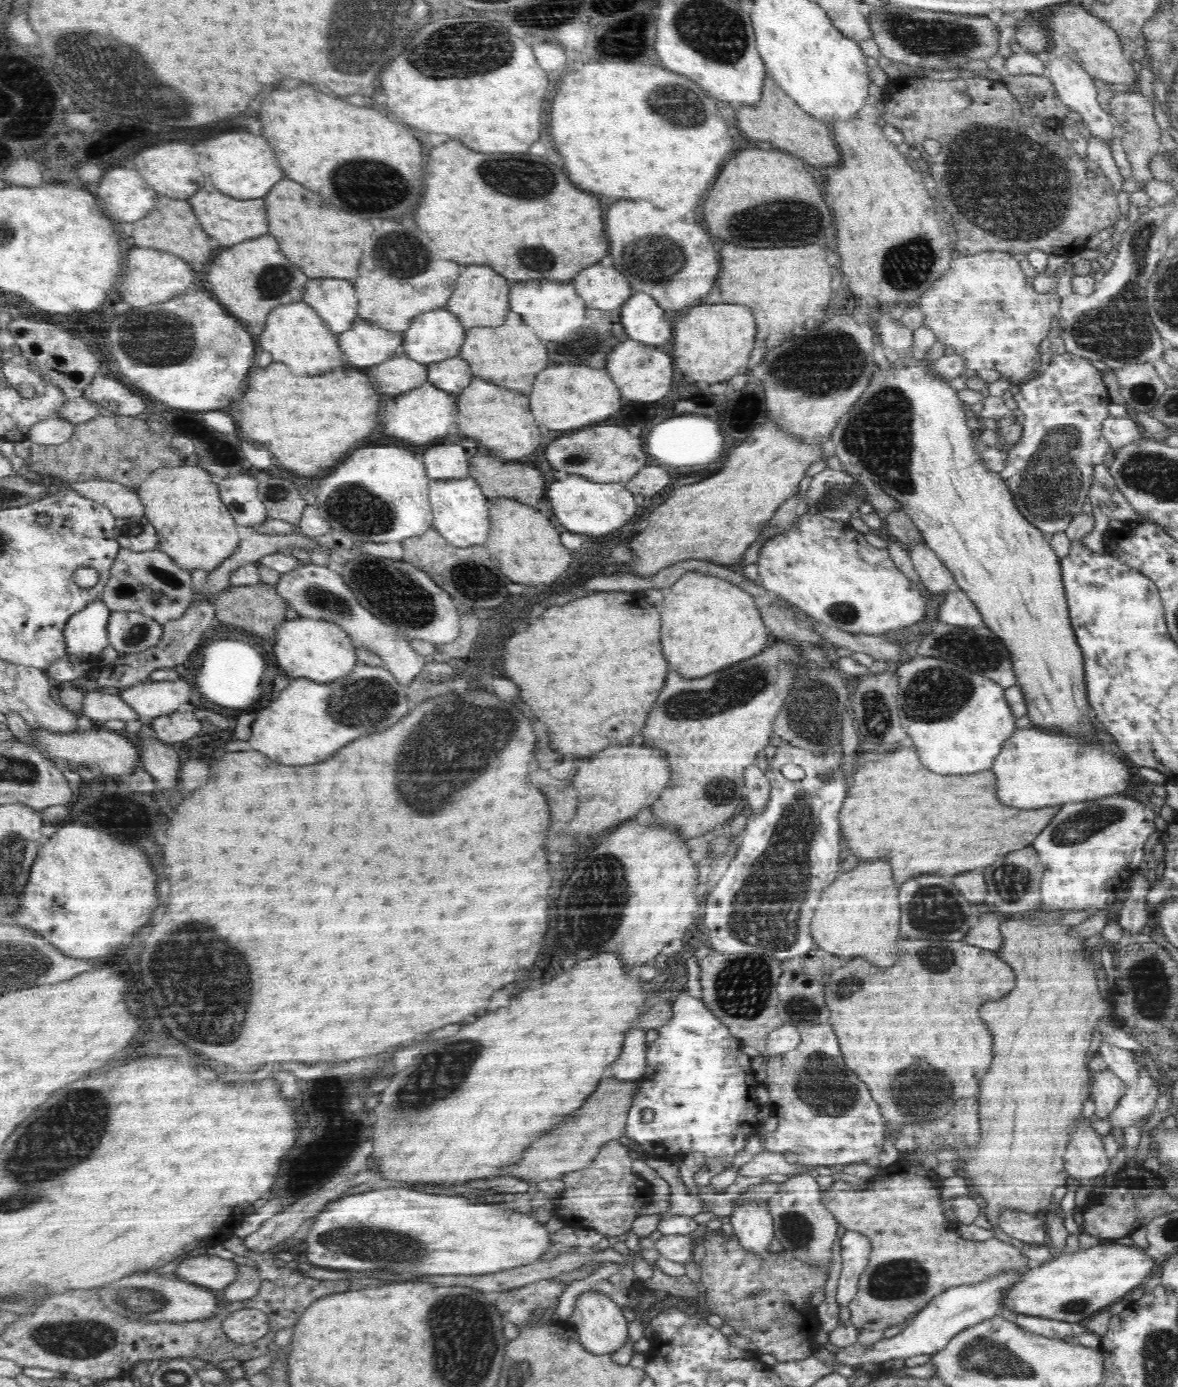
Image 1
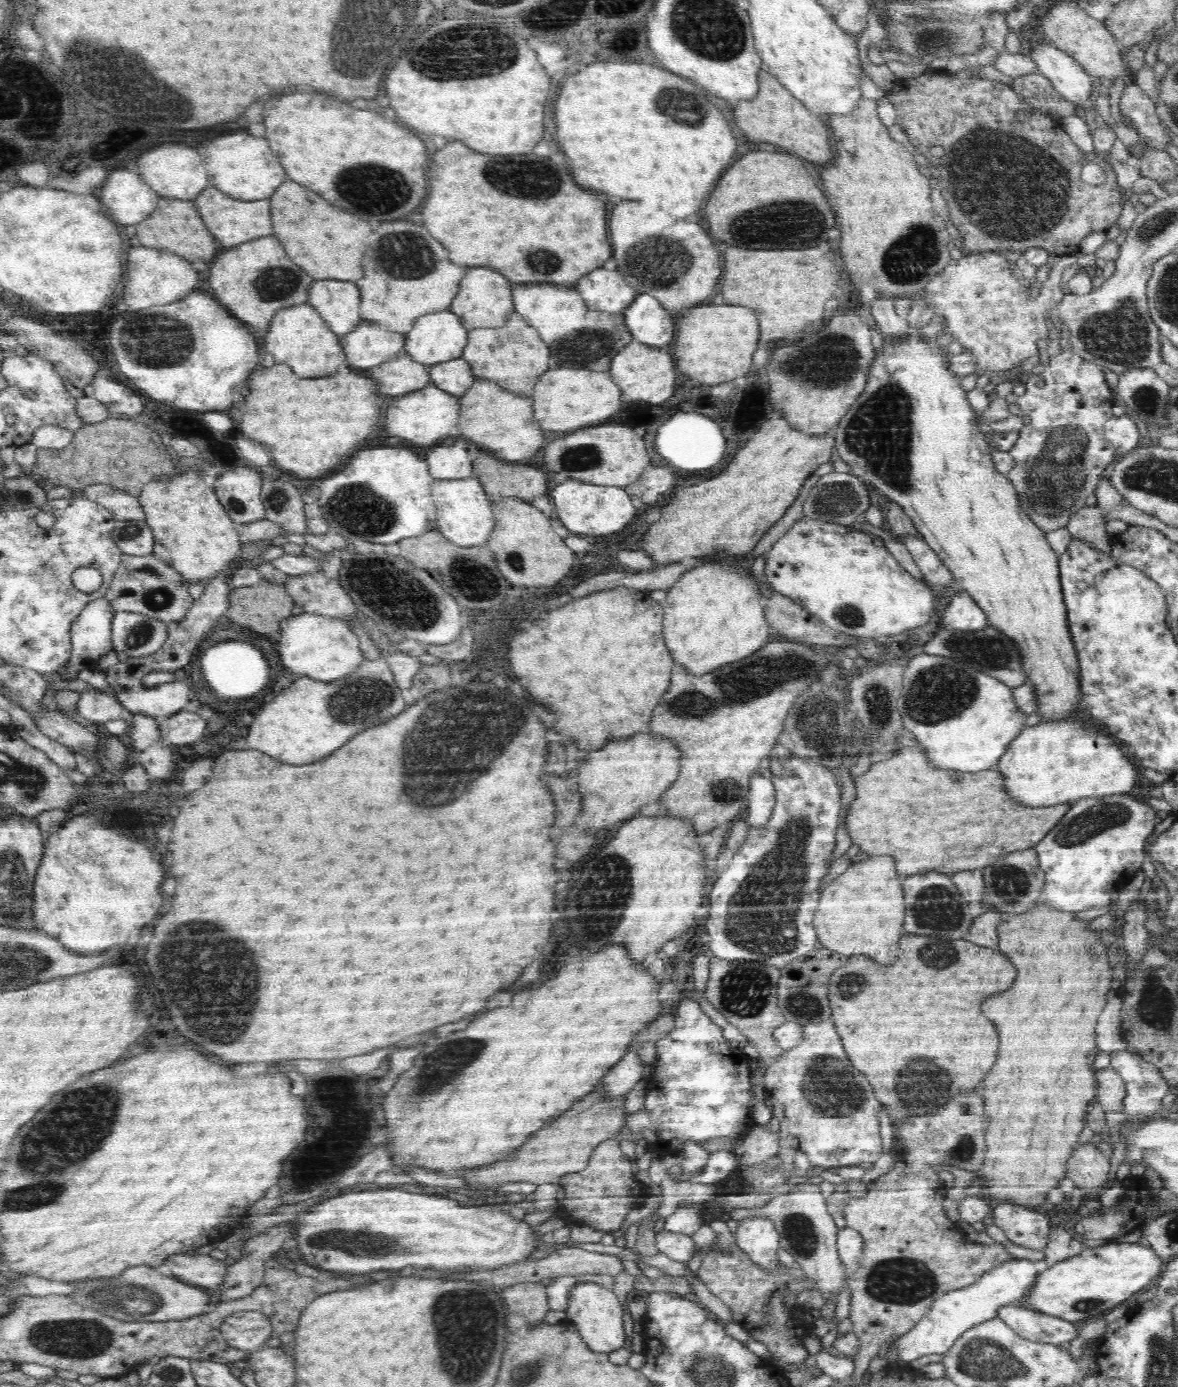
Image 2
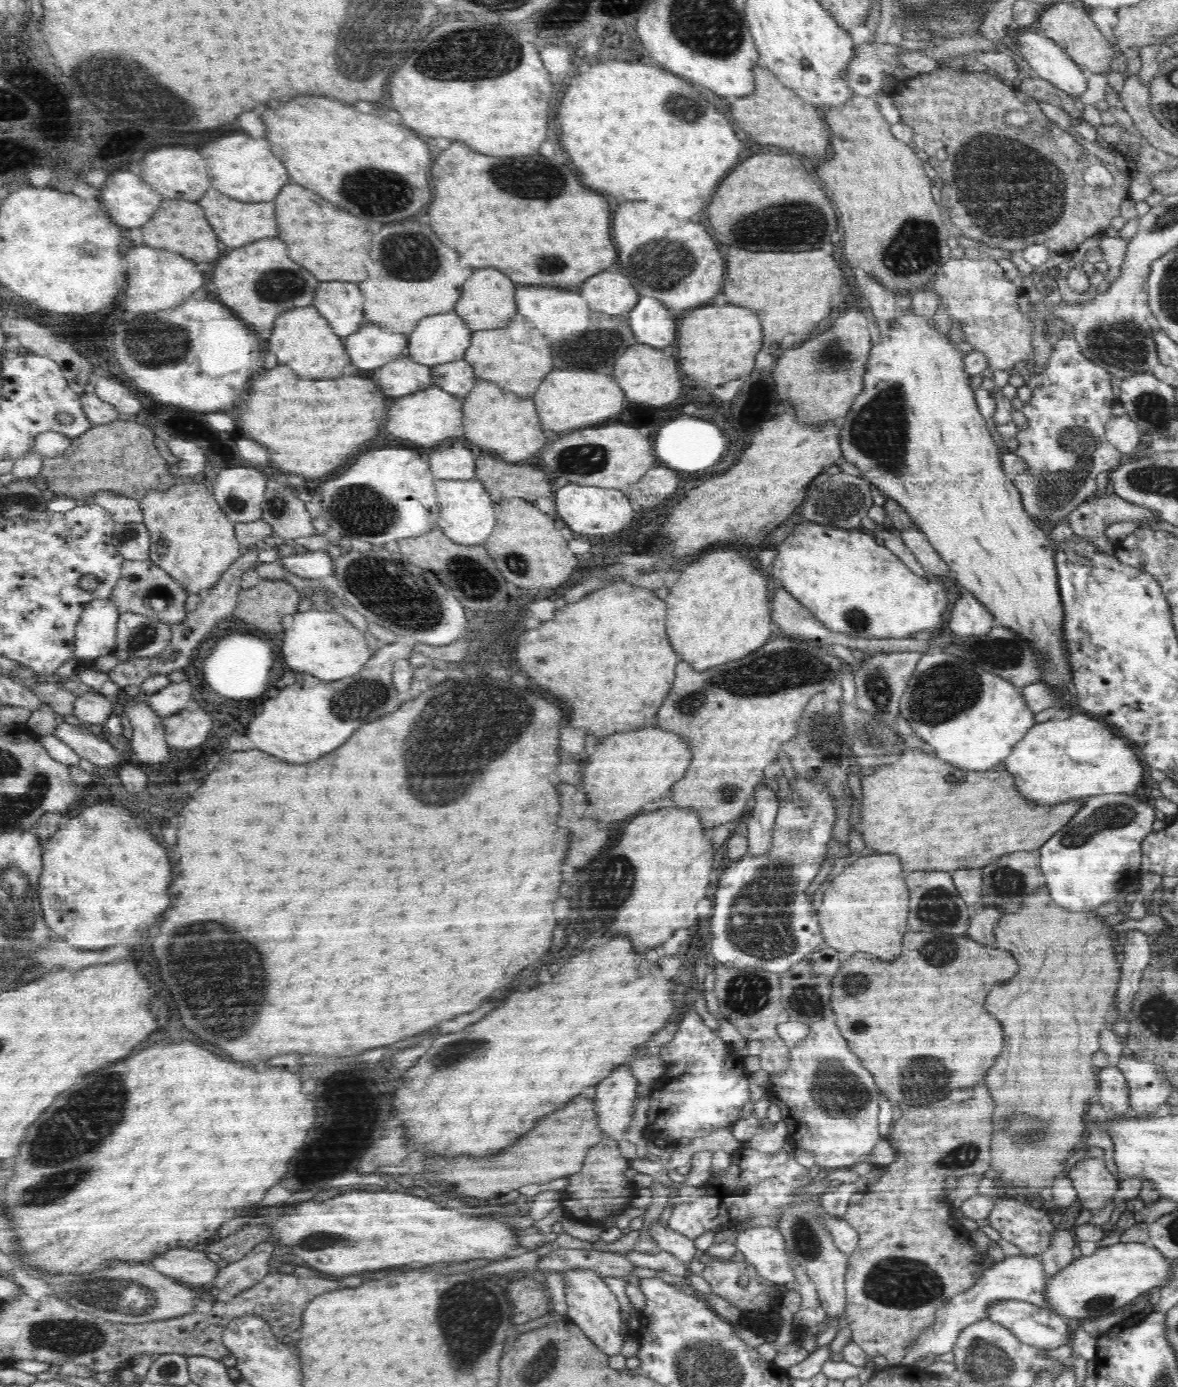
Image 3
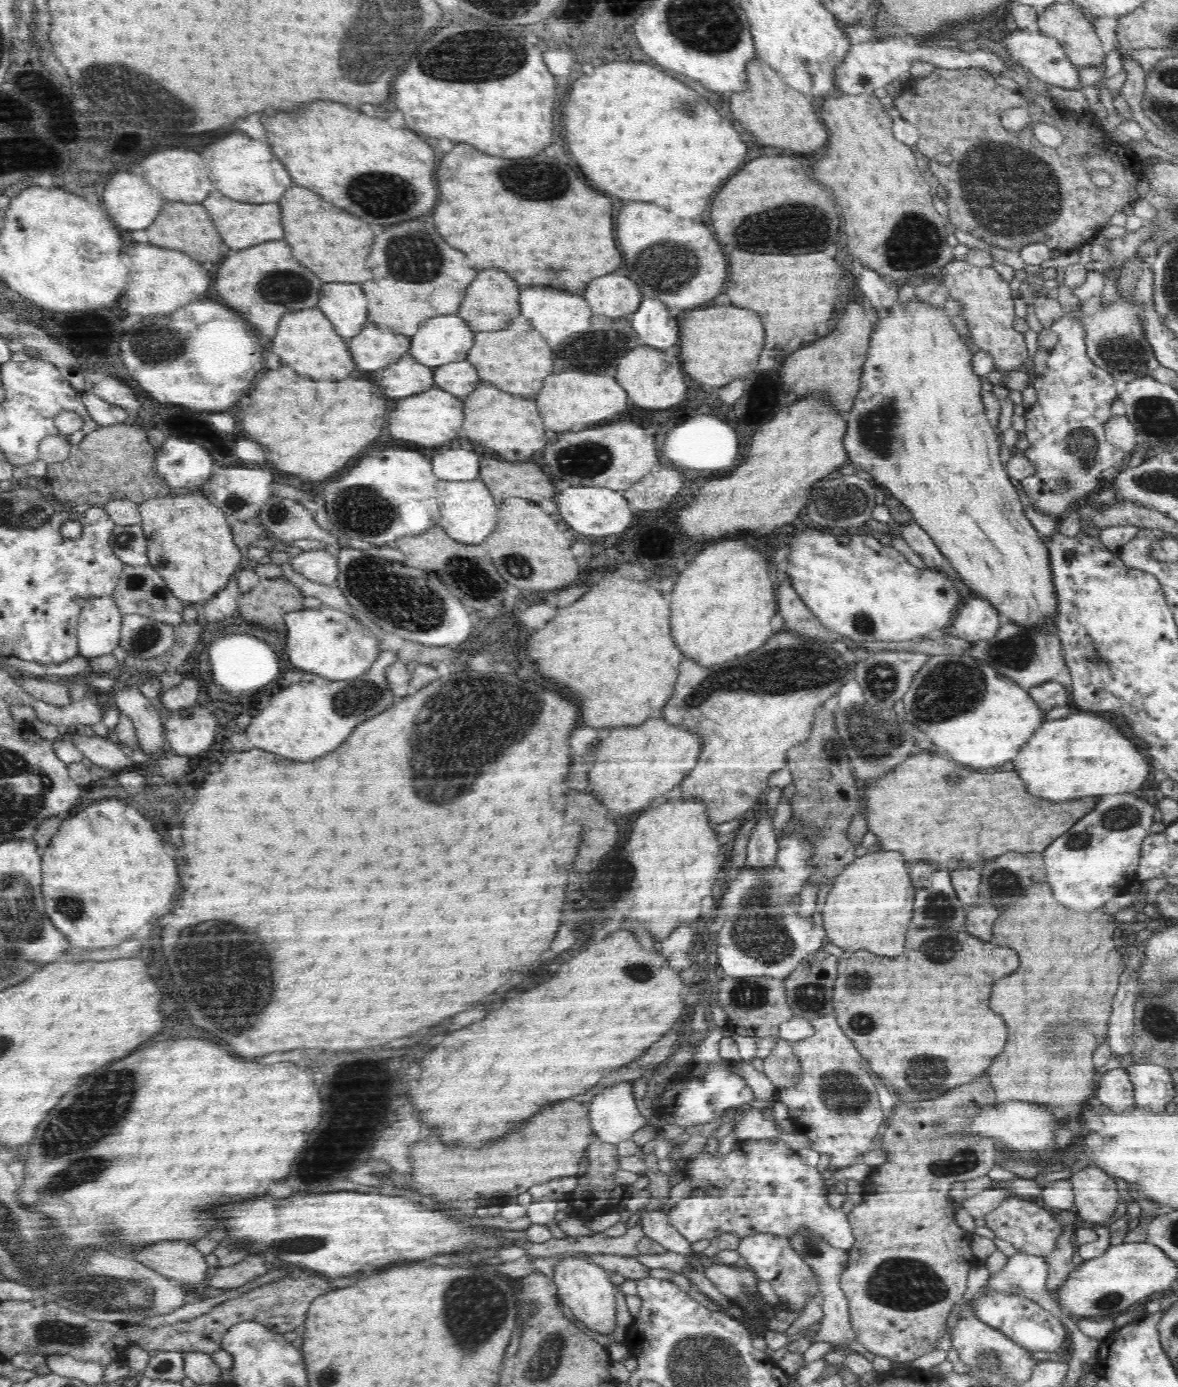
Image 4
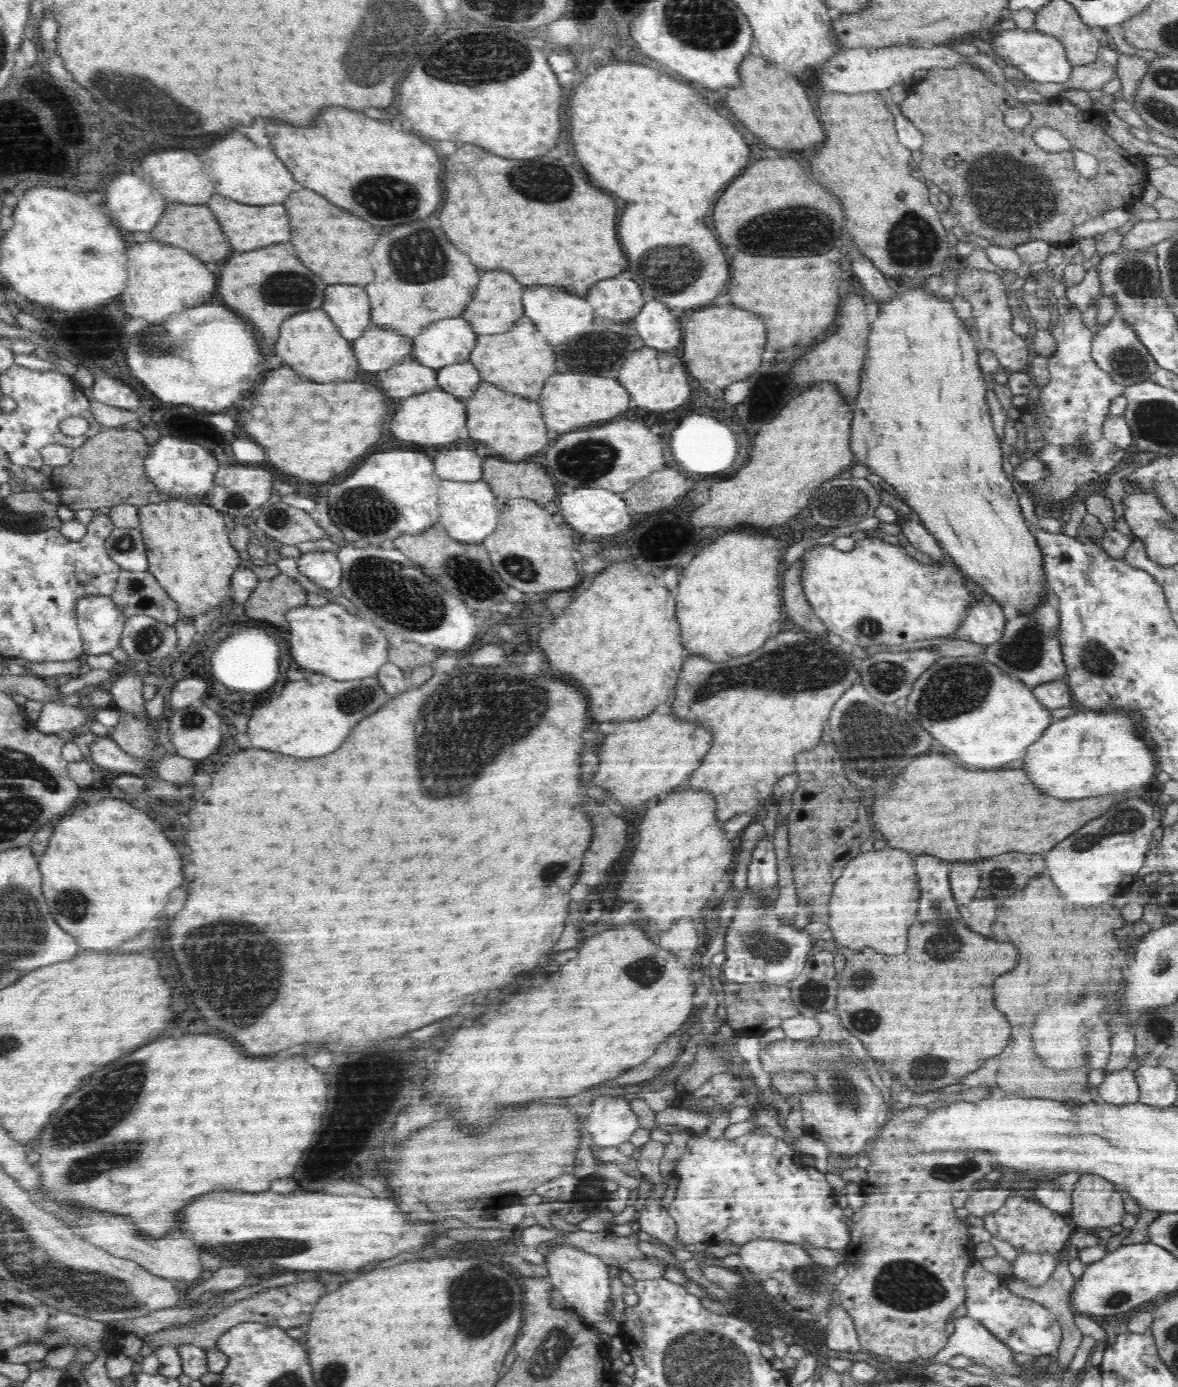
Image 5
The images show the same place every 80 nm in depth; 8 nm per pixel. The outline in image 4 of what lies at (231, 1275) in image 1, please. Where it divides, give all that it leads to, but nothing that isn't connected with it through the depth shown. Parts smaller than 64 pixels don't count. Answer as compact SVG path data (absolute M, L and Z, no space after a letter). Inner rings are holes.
M192 1241L158 1242L156 1246L144 1246L140 1250L134 1250L134 1252L126 1254L126 1257L137 1260L158 1274L174 1279L180 1284L202 1282L206 1278L210 1278L213 1271L206 1263L204 1254L196 1249Z

